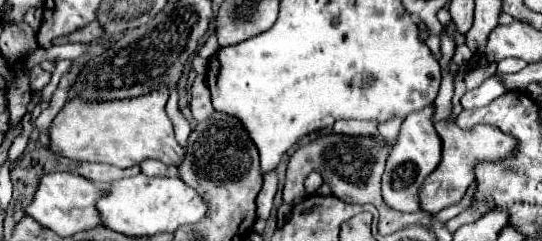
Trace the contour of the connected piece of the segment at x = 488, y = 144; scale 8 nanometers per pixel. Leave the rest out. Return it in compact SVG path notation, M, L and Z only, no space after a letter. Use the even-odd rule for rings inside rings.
M493 62L475 68L464 76L457 75L455 77L454 96L452 98L453 114L449 120L442 120L435 124L435 130L439 132L439 136L443 140L443 158L441 158L439 166L425 178L425 182L419 188L419 206L421 206L421 210L425 210L429 214L437 214L441 208L447 208L447 206L459 202L463 198L465 190L469 188L469 184L475 180L473 164L477 162L477 158L501 160L501 158L509 156L515 150L517 142L511 136L505 136L503 132L497 132L497 128L493 128L493 126L475 126L473 130L465 132L456 124L457 114L462 111L460 99L466 93L466 86L472 84L473 89L475 89L495 73L497 73L497 63ZM470 78L472 78L472 83Z

